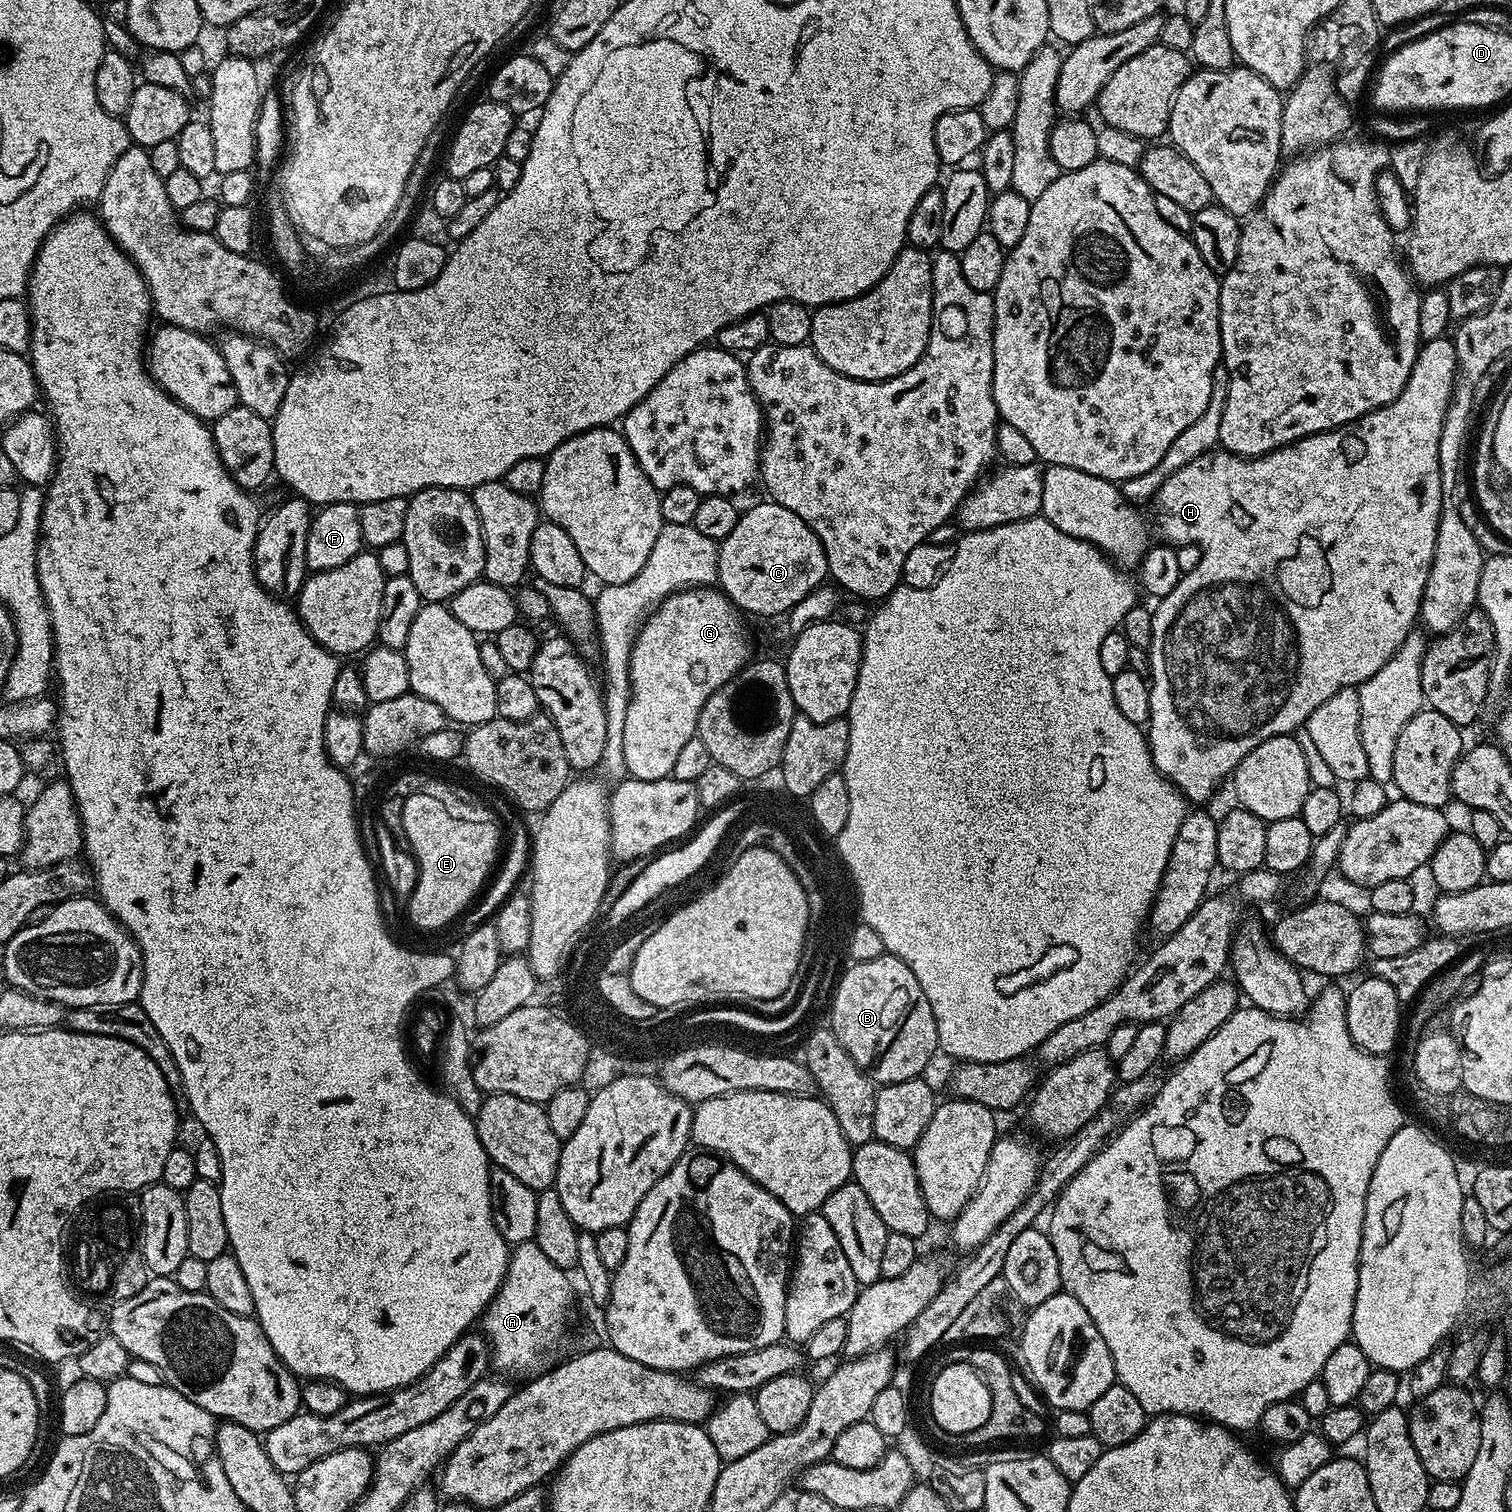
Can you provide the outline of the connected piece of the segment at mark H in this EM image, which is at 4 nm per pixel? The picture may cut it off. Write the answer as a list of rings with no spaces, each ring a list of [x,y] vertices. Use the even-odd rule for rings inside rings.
[[[1448,338],[1430,341],[1421,347],[1414,362],[1414,370],[1410,370],[1410,378],[1406,382],[1402,394],[1398,394],[1398,398],[1394,398],[1394,402],[1390,402],[1373,412],[1367,412],[1365,416],[1360,416],[1356,420],[1342,425],[1341,428],[1326,430],[1301,440],[1295,440],[1294,443],[1276,448],[1273,452],[1266,453],[1265,456],[1249,458],[1247,456],[1236,456],[1232,452],[1223,450],[1213,450],[1201,456],[1195,456],[1193,460],[1186,462],[1186,466],[1182,466],[1177,472],[1170,474],[1162,482],[1162,486],[1157,490],[1154,497],[1154,505],[1156,504],[1156,524],[1160,527],[1161,534],[1168,539],[1165,541],[1172,546],[1197,544],[1204,553],[1202,554],[1202,562],[1198,562],[1198,566],[1194,566],[1194,570],[1183,573],[1178,586],[1174,586],[1174,590],[1170,590],[1170,594],[1159,597],[1157,604],[1160,605],[1155,605],[1152,613],[1154,638],[1152,639],[1151,648],[1148,649],[1148,661],[1150,662],[1152,674],[1148,686],[1150,690],[1150,718],[1146,725],[1146,735],[1148,737],[1148,748],[1152,752],[1154,766],[1166,777],[1167,783],[1171,784],[1173,789],[1180,791],[1181,788],[1184,791],[1185,798],[1196,803],[1193,805],[1203,805],[1200,804],[1203,800],[1210,799],[1212,791],[1219,786],[1220,779],[1223,776],[1224,779],[1231,777],[1236,767],[1242,762],[1242,758],[1246,758],[1246,754],[1250,754],[1250,750],[1254,750],[1254,746],[1262,746],[1262,742],[1266,742],[1266,738],[1271,736],[1290,736],[1295,734],[1307,725],[1310,714],[1314,714],[1314,710],[1318,710],[1318,706],[1322,706],[1322,702],[1326,702],[1326,698],[1338,694],[1338,690],[1356,688],[1367,682],[1370,678],[1374,678],[1374,674],[1378,674],[1378,670],[1382,670],[1386,666],[1386,662],[1394,659],[1396,651],[1402,646],[1404,639],[1413,631],[1412,627],[1417,627],[1420,603],[1422,602],[1422,594],[1426,586],[1426,578],[1430,574],[1430,566],[1434,558],[1434,542],[1438,538],[1438,522],[1440,521],[1440,487],[1442,486],[1442,478],[1440,477],[1440,463],[1438,462],[1438,438],[1442,438],[1442,424],[1446,418],[1446,406],[1454,399],[1455,392],[1452,391],[1455,388],[1458,388],[1455,343]]]

